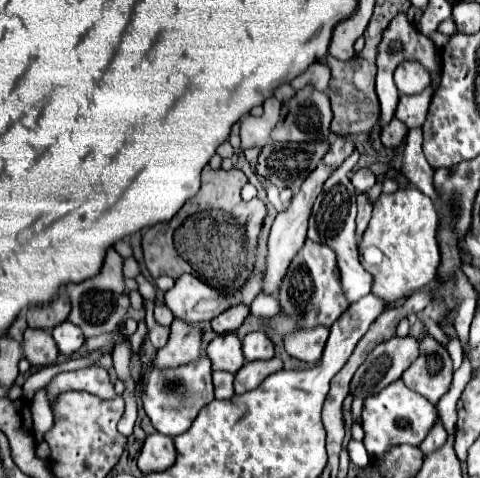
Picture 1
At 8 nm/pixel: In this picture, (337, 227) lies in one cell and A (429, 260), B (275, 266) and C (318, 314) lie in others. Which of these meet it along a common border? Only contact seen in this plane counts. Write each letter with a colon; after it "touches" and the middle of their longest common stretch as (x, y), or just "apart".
A: touches (364, 267)
B: touches (315, 200)
C: touches (337, 265)

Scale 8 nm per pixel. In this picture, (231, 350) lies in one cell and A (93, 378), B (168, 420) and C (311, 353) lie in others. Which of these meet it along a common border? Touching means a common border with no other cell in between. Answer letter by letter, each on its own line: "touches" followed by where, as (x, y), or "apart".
A: apart
B: touches (208, 360)
C: apart

